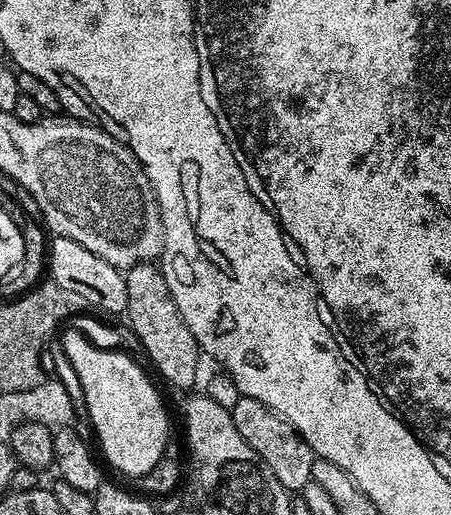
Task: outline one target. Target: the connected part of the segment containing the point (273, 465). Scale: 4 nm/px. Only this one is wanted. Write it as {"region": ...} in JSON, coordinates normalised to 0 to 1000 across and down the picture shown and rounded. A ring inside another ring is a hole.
{"region":[[[534,769],[510,798],[517,831],[534,839],[534,854],[543,854],[543,862],[552,862],[561,878],[570,878],[570,885],[592,903],[596,917],[614,924],[619,938],[639,955],[670,953],[678,936],[690,934],[701,885],[690,876],[690,864],[656,839],[650,823],[634,819],[625,808],[588,784],[579,784],[579,777],[559,773]]]}

